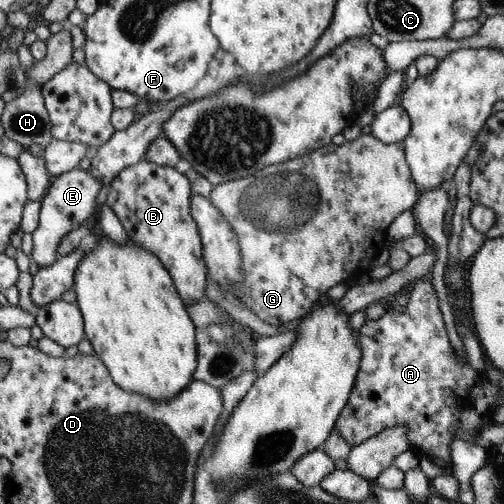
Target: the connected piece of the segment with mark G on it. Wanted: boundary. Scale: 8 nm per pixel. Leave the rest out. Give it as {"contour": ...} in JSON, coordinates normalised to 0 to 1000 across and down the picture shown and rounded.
{"contour":[[[716,266],[700,280],[687,280],[671,290],[657,284],[655,290],[619,300],[607,310],[593,310],[583,317],[571,317],[562,323],[542,325],[514,337],[506,347],[464,355],[450,363],[440,363],[423,371],[415,395],[437,413],[442,427],[460,444],[474,484],[478,488],[478,506],[482,508],[482,542],[486,560],[478,565],[462,565],[452,577],[460,587],[468,587],[468,601],[480,611],[496,613],[516,633],[532,639],[540,647],[575,643],[583,635],[597,635],[615,619],[619,603],[631,599],[635,583],[647,583],[659,567],[683,560],[683,504],[687,504],[687,556],[698,544],[698,552],[714,540],[714,516],[718,516],[718,540],[734,532],[734,520],[758,504],[766,480],[774,480],[776,464],[766,464],[766,452],[782,444],[786,433],[798,427],[802,419],[817,415],[833,387],[819,355],[815,333],[806,315],[806,294],[800,282],[766,286],[750,272],[736,266]]]}

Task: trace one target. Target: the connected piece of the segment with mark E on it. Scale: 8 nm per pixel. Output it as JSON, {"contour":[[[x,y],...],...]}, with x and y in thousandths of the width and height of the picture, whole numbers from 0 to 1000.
{"contour":[[[155,331],[103,355],[81,397],[75,452],[65,460],[62,512],[77,524],[77,532],[107,522],[115,512],[115,492],[123,476],[187,425],[192,413],[190,393],[200,373],[200,361],[190,357],[177,337],[161,337]]]}

